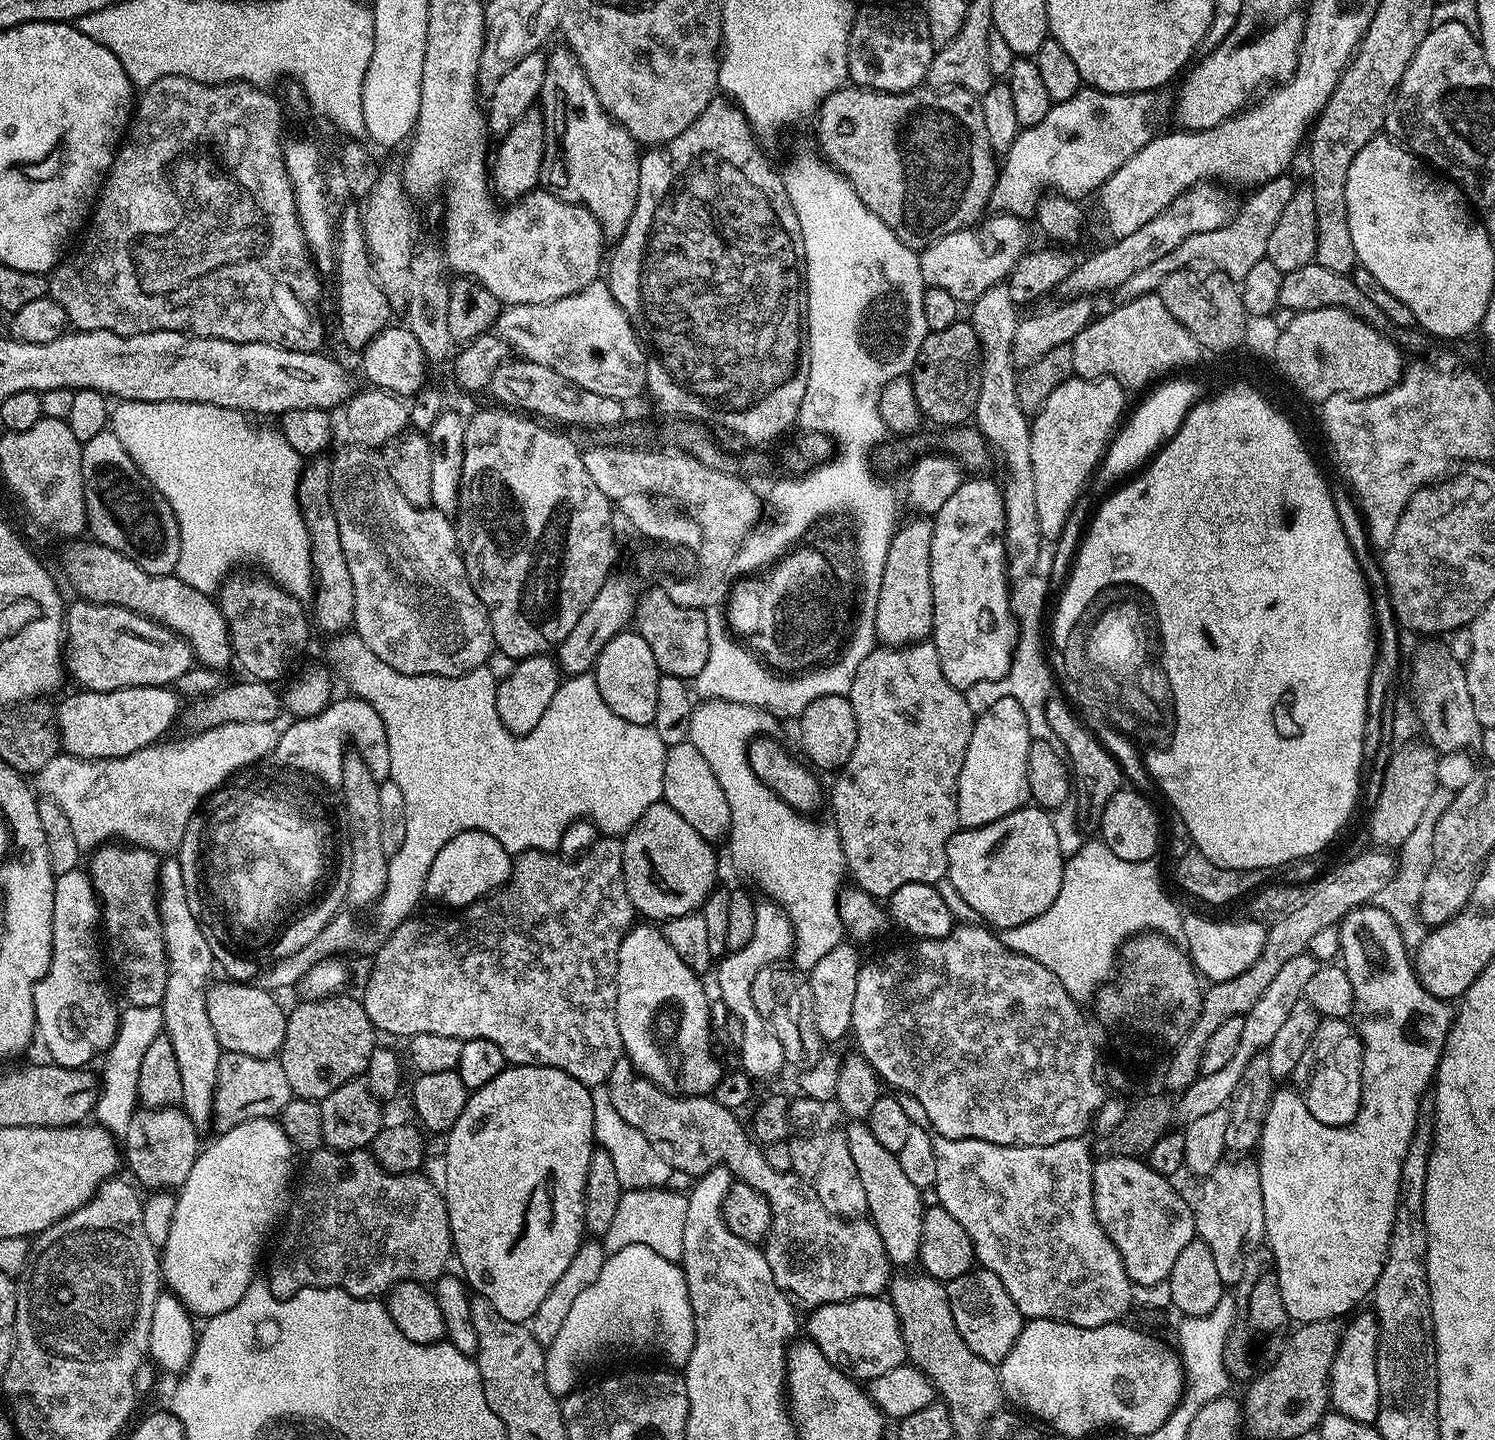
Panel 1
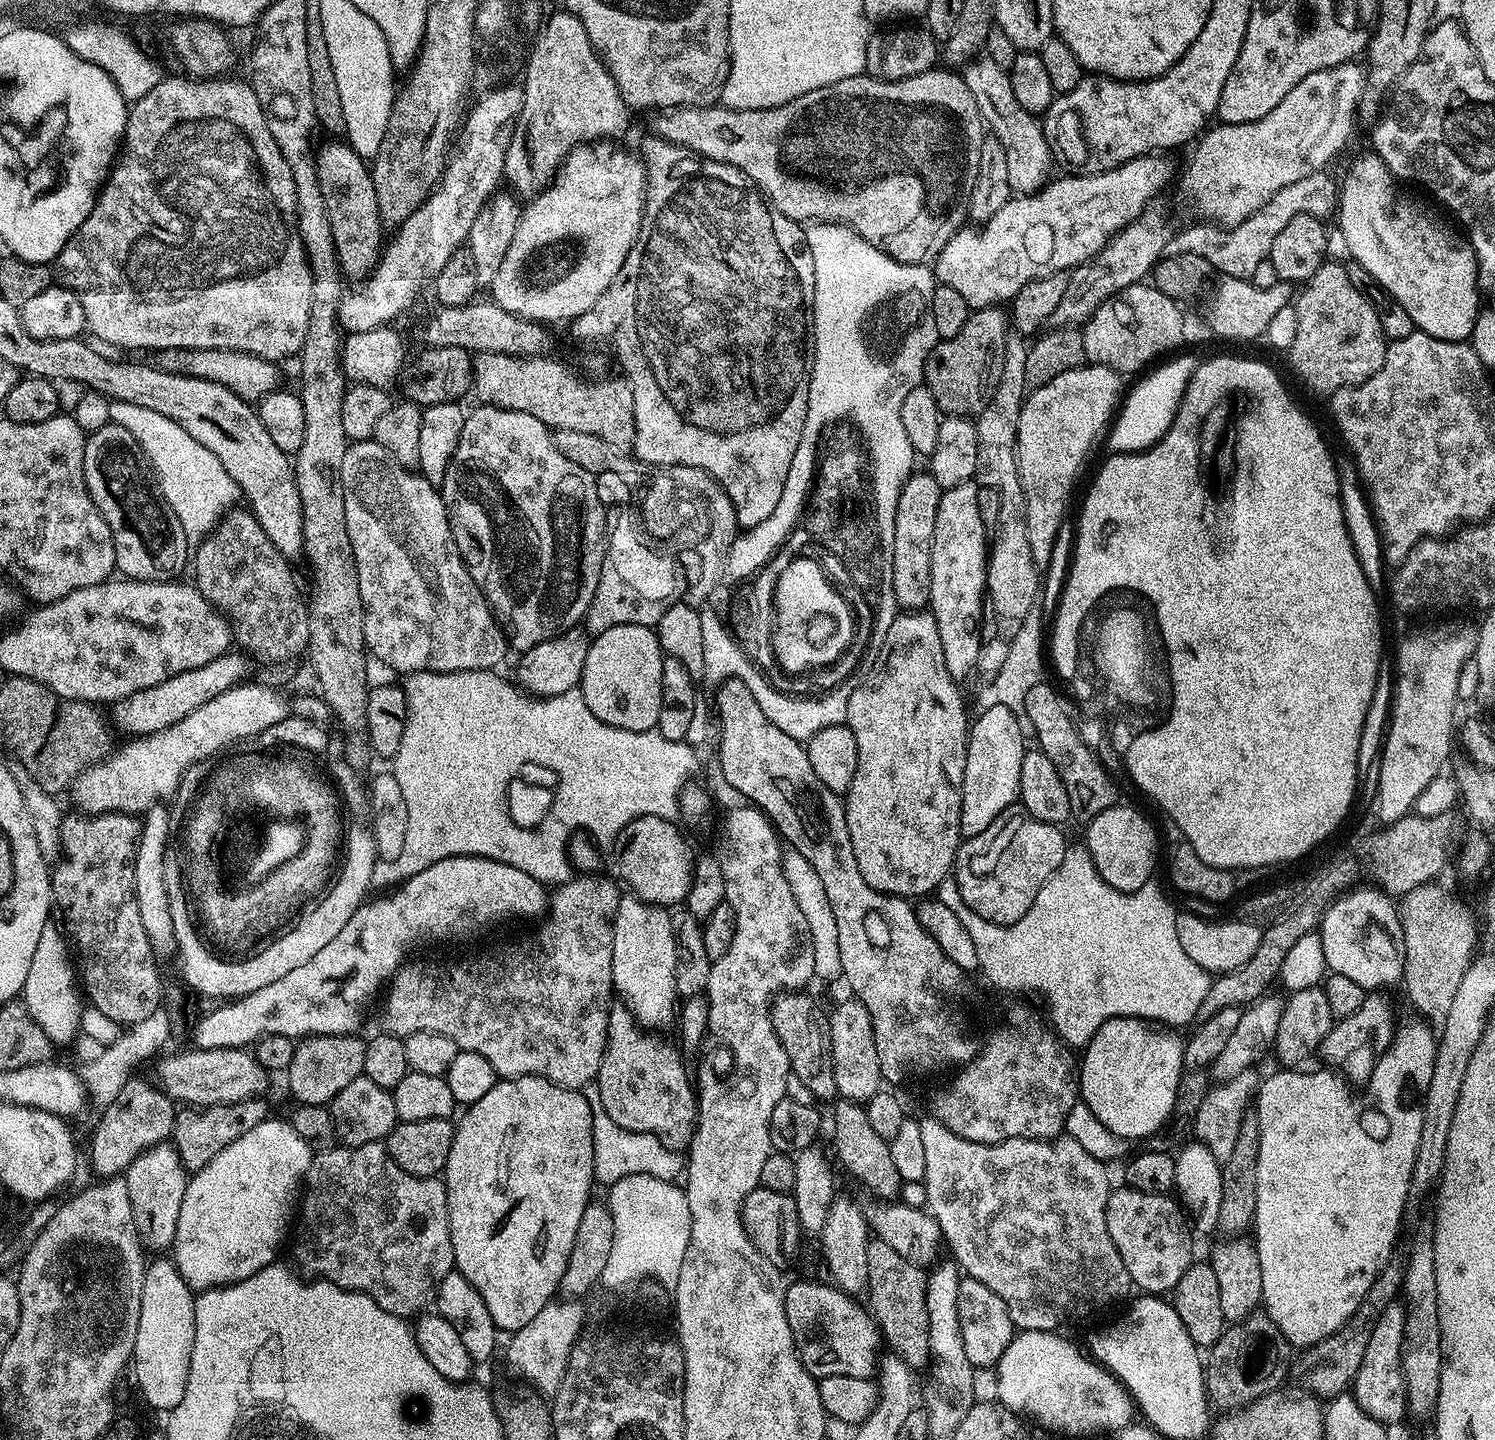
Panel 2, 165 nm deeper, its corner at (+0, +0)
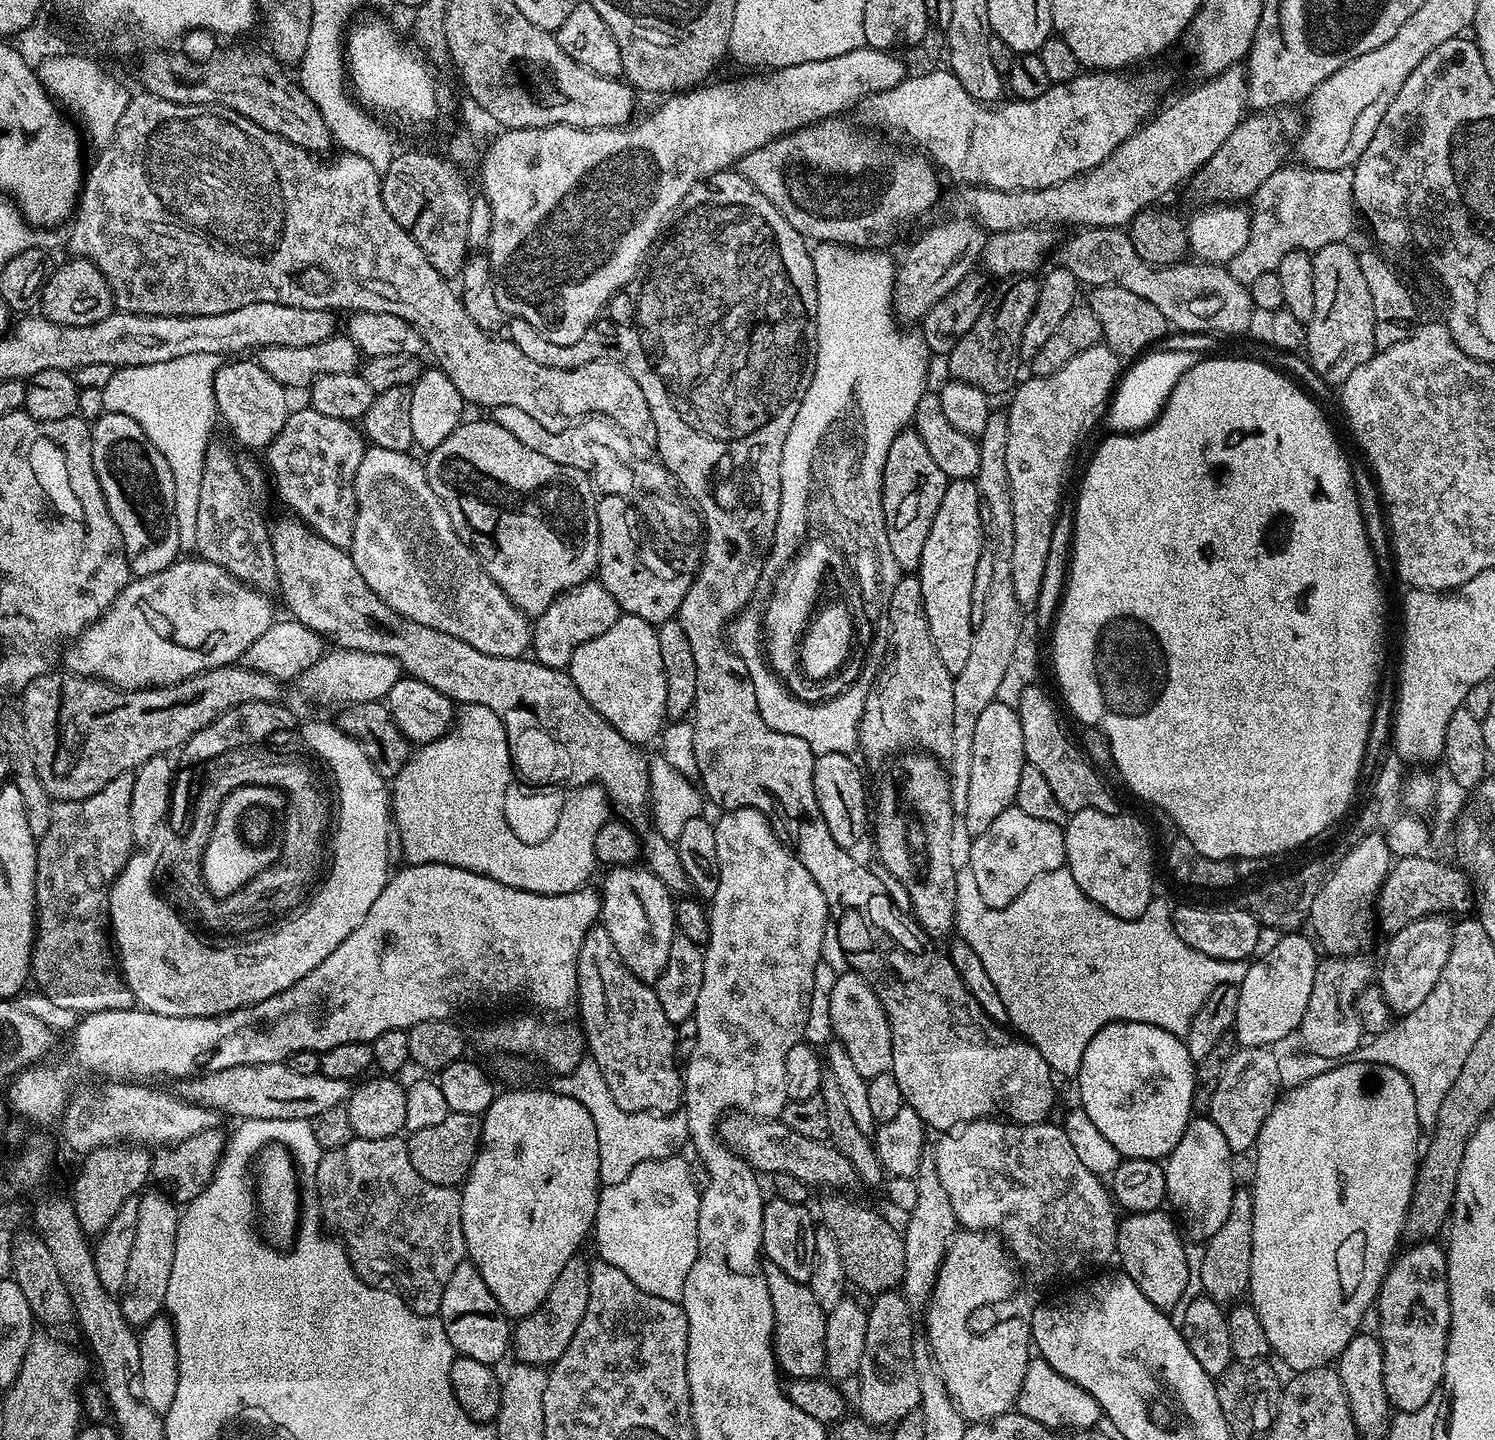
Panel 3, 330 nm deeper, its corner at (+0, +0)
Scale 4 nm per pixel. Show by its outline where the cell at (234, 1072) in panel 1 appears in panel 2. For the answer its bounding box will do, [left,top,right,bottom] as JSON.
[171,1099,270,1174]

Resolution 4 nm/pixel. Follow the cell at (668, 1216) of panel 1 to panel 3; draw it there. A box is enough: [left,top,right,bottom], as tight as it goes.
[594,1154,701,1301]

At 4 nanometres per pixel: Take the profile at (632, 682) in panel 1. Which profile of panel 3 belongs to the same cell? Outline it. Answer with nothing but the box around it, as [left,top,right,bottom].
[566,615,666,746]

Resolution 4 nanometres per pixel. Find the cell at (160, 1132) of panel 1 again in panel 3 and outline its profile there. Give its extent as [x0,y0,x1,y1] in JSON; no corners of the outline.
[118,1190,181,1326]

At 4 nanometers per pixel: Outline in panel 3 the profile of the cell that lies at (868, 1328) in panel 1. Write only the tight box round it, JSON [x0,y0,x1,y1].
[763,1265,828,1378]

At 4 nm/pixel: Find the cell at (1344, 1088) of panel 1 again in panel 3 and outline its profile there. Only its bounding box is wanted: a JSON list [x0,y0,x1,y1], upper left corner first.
[1378,915,1453,1014]

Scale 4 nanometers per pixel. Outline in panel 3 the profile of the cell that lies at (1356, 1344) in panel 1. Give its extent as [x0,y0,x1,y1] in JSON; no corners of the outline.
[1378,1242,1452,1412]

